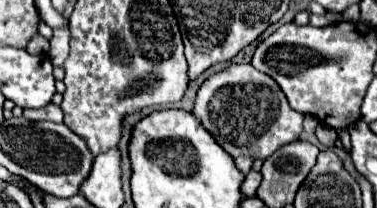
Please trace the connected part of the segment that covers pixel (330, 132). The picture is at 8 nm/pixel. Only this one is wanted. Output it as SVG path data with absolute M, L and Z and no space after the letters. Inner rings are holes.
M320 124L316 128L315 134L318 140L326 147L334 146L334 143L338 137L336 130Z

